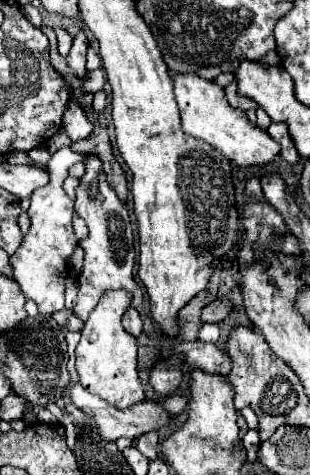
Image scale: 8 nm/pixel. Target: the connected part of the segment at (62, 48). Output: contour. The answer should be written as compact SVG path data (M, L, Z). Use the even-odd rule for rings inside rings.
M52 26L52 30L56 32L56 38L58 38L58 52L62 56L66 56L68 50L70 50L70 46L72 46L72 36L66 30L62 30L60 26Z

